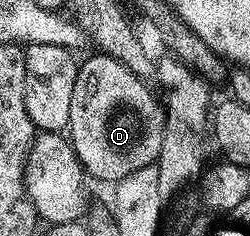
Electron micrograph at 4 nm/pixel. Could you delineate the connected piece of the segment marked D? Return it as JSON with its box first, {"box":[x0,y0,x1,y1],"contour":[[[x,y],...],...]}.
{"box":[67,56,165,183],"contour":[[[94,56],[79,65],[67,129],[84,170],[99,181],[114,183],[158,162],[165,110],[160,98],[151,94],[147,86],[150,84],[144,78],[129,71],[116,57]]]}

